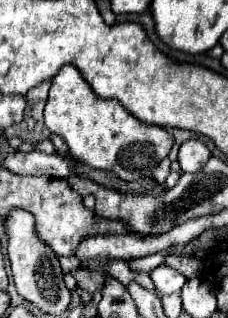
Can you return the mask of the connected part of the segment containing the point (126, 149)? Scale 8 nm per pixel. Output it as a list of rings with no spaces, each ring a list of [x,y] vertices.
[[[64,65],[52,79],[44,121],[52,133],[60,135],[68,143],[70,153],[76,159],[84,161],[92,169],[112,171],[124,181],[150,177],[174,145],[172,133],[164,127],[138,121],[126,113],[116,99],[100,99],[74,65]]]

